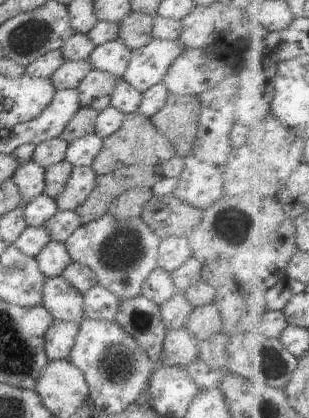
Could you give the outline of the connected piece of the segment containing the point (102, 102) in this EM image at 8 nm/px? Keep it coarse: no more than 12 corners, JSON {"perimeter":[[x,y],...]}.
{"perimeter":[[92,70],[76,88],[83,108],[101,111],[120,78]]}

